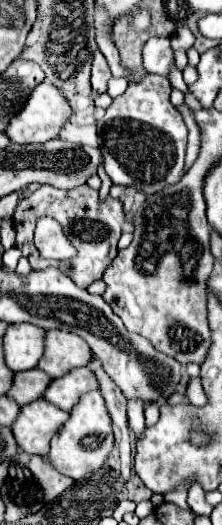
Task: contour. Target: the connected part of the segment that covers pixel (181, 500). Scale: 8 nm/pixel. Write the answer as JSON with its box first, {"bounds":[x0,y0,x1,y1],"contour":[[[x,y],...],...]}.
{"bounds":[165,485,189,509],"contour":[[[183,485],[177,493],[175,493],[175,491],[173,491],[173,493],[167,493],[167,495],[165,495],[165,501],[169,501],[169,503],[173,501],[177,507],[189,509],[189,507],[187,507],[187,487],[189,487],[189,485]]]}

